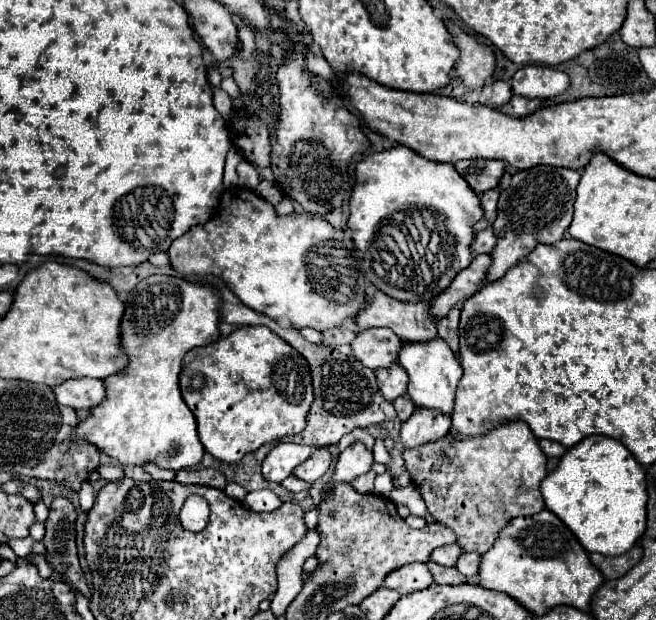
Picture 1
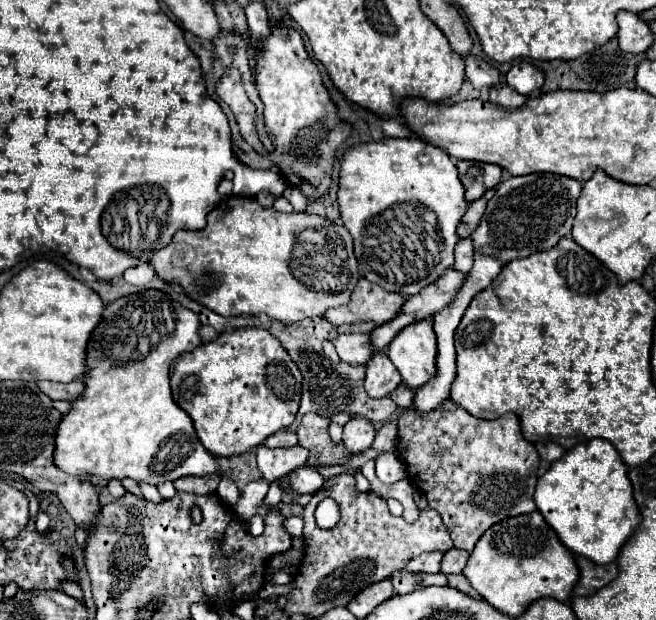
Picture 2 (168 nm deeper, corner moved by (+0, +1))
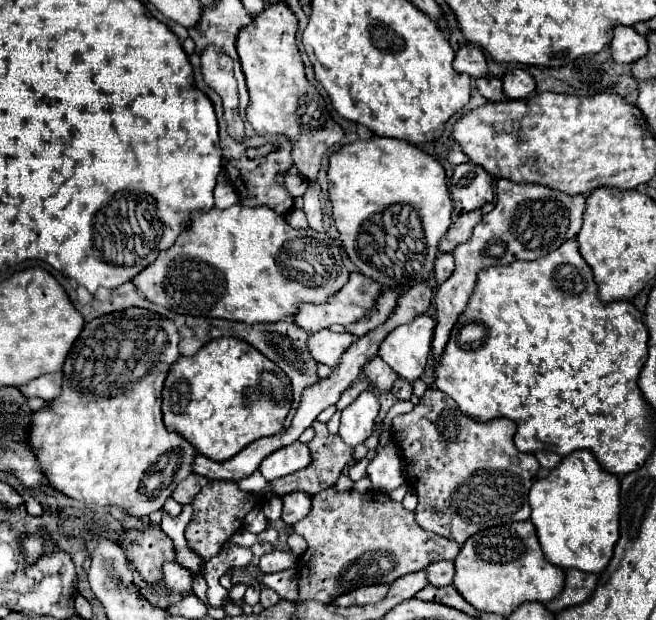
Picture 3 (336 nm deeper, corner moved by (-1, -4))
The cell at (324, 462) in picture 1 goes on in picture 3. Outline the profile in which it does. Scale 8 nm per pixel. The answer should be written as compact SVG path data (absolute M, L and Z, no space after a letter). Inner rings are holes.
M292 491L282 497L284 501L284 511L282 511L282 521L286 525L294 525L300 519L304 519L310 509L312 509L312 497L304 491Z

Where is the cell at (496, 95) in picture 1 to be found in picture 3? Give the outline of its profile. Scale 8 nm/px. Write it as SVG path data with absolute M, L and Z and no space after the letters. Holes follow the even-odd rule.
M462 47L462 49L456 53L454 69L456 69L458 73L470 75L474 81L488 75L486 57L482 55L482 51L480 51L478 47Z

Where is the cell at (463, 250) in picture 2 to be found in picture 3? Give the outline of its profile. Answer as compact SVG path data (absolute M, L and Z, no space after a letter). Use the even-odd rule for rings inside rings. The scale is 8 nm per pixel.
M452 253L438 255L438 259L434 263L434 273L436 273L436 283L438 285L442 285L446 281L446 277L450 277L454 273L454 257L452 257Z

